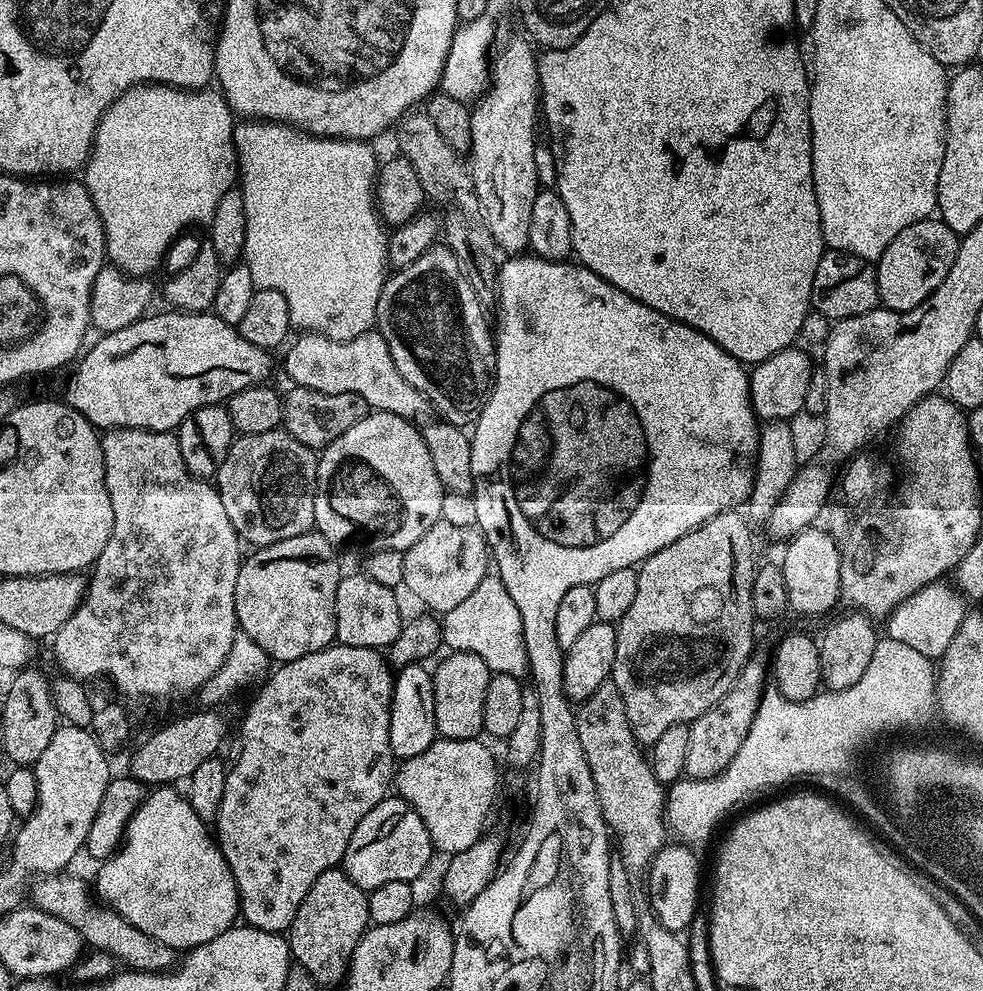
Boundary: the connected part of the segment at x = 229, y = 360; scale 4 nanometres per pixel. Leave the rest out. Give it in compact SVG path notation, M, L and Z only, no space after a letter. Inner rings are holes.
M163 311L157 316L145 314L130 326L122 326L122 330L103 333L99 337L100 341L79 357L75 365L76 373L68 380L66 402L78 410L78 414L86 417L93 428L172 432L179 429L181 422L194 410L207 404L223 405L231 396L238 394L238 390L263 384L269 379L267 376L272 372L269 349L254 346L254 342L246 342L239 327L222 322L222 318L211 311Z

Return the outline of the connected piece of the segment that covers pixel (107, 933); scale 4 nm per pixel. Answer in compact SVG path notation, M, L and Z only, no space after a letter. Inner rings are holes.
M68 875L39 877L30 888L31 899L36 899L33 900L34 907L46 910L46 914L54 914L54 918L62 918L62 922L70 922L70 926L78 930L89 949L107 952L120 962L125 960L129 969L138 972L167 972L177 963L177 949L166 946L166 942L158 942L158 938L150 938L150 934L142 934L138 926L130 926L130 922L126 922L113 908L96 901L89 885L87 888L78 877Z

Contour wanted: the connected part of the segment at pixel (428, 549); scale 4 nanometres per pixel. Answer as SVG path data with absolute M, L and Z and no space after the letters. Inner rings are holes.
M439 520L404 553L403 587L432 614L443 614L461 605L490 572L488 544L479 528L450 526Z

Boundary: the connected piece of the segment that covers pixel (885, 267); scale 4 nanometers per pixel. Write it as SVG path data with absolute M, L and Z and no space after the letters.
M939 218L919 220L914 222L914 226L906 226L902 229L898 238L894 238L894 242L890 242L890 246L886 246L880 259L875 261L881 305L892 312L905 312L914 310L914 306L926 302L926 298L930 298L930 294L934 294L934 290L938 290L938 286L942 286L946 274L950 274L950 266L954 266L954 258L959 245L957 232L950 230L950 226L946 226Z

